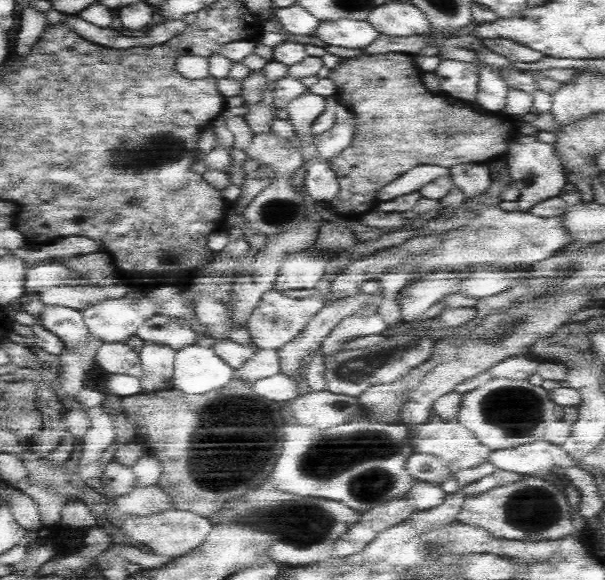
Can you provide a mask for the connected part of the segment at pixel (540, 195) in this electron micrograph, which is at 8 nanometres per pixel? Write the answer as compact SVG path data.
M516 137L510 141L508 149L508 171L510 171L510 183L520 191L518 197L518 209L524 213L530 213L530 209L546 199L560 197L560 191L568 183L566 169L556 155L556 147L538 141L536 137Z

